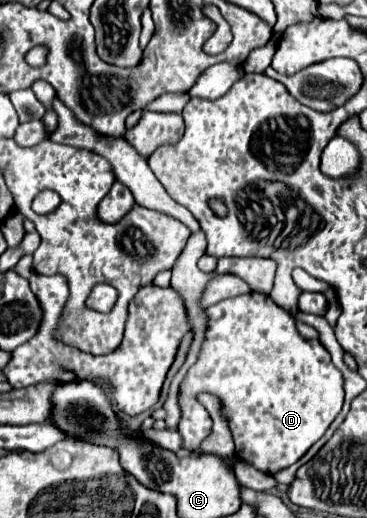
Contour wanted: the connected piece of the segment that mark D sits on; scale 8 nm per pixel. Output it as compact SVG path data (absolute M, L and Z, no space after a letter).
M252 291L206 309L206 333L200 355L188 369L178 391L178 407L182 413L178 433L182 435L182 449L188 451L196 451L212 431L210 415L196 399L202 391L220 397L236 443L236 457L272 475L296 463L326 433L344 403L344 375L334 367L330 353L320 341L308 341L298 333L296 321L286 309L278 307L270 295Z

